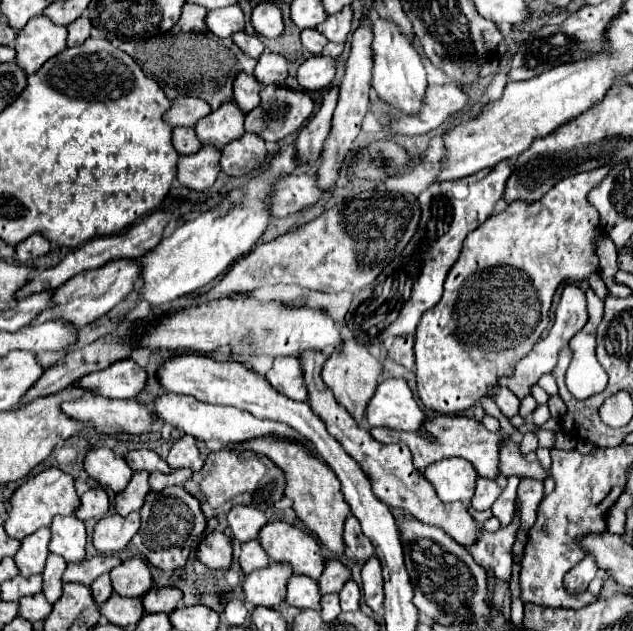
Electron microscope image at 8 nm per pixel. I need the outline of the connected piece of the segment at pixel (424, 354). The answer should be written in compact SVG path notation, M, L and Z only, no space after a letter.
M603 167L565 177L553 185L547 195L533 203L513 201L465 237L463 251L447 273L441 301L423 313L415 333L417 391L425 407L451 415L471 407L485 393L491 393L505 417L518 414L520 400L497 381L511 375L515 361L527 355L535 341L543 335L549 323L549 307L559 283L565 279L585 279L597 271L599 261L593 251L593 239L601 233L599 213L587 203L587 193L607 175L607 171L609 169Z

